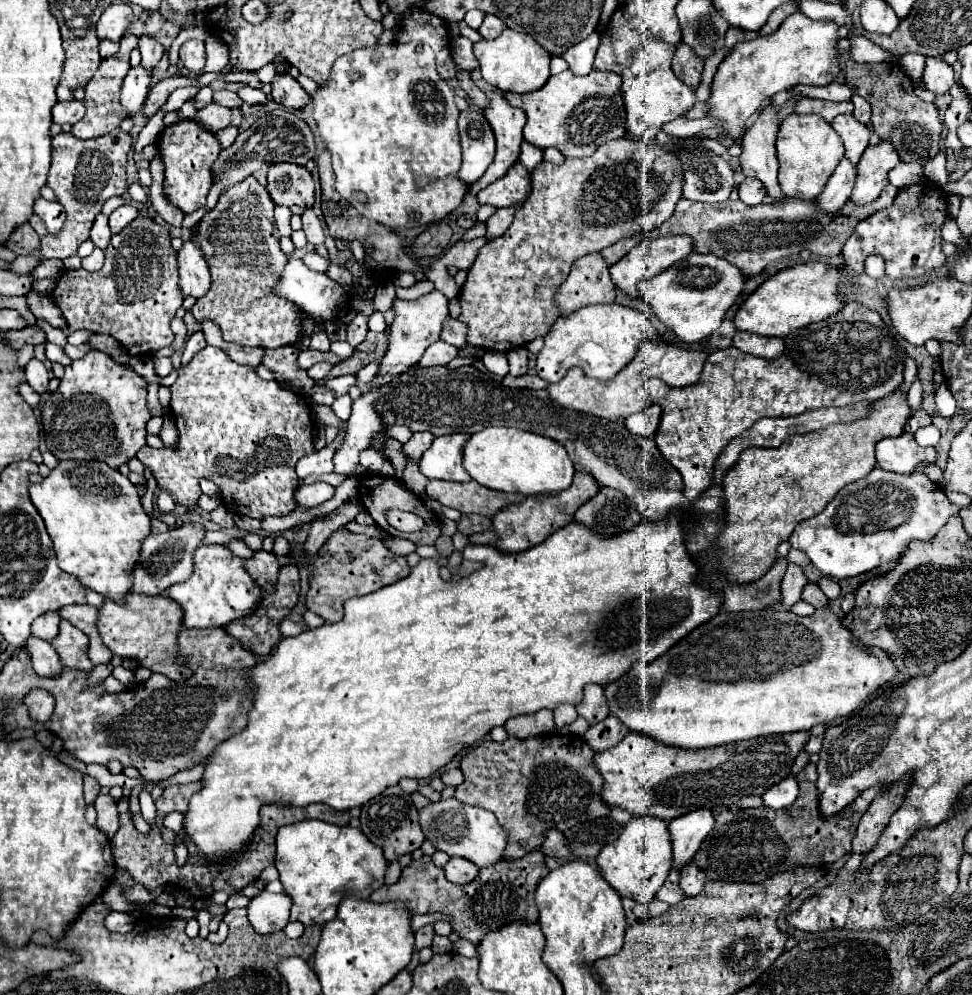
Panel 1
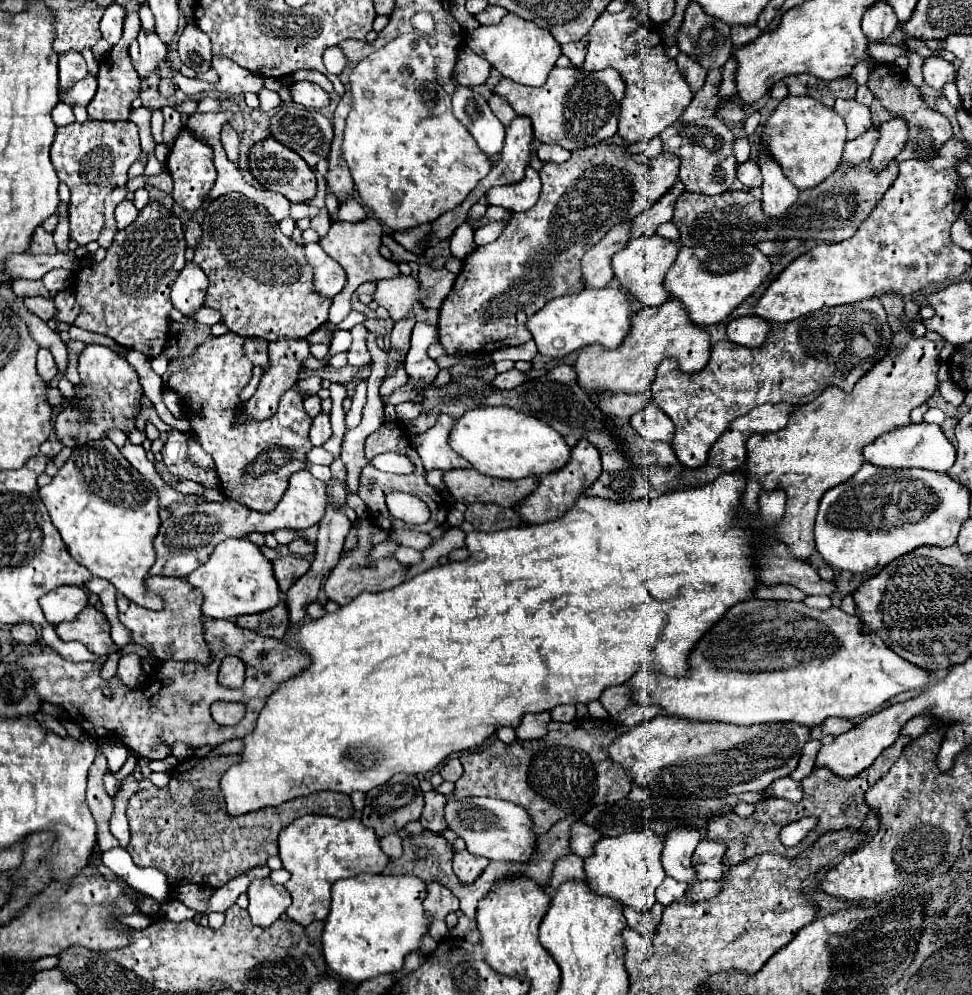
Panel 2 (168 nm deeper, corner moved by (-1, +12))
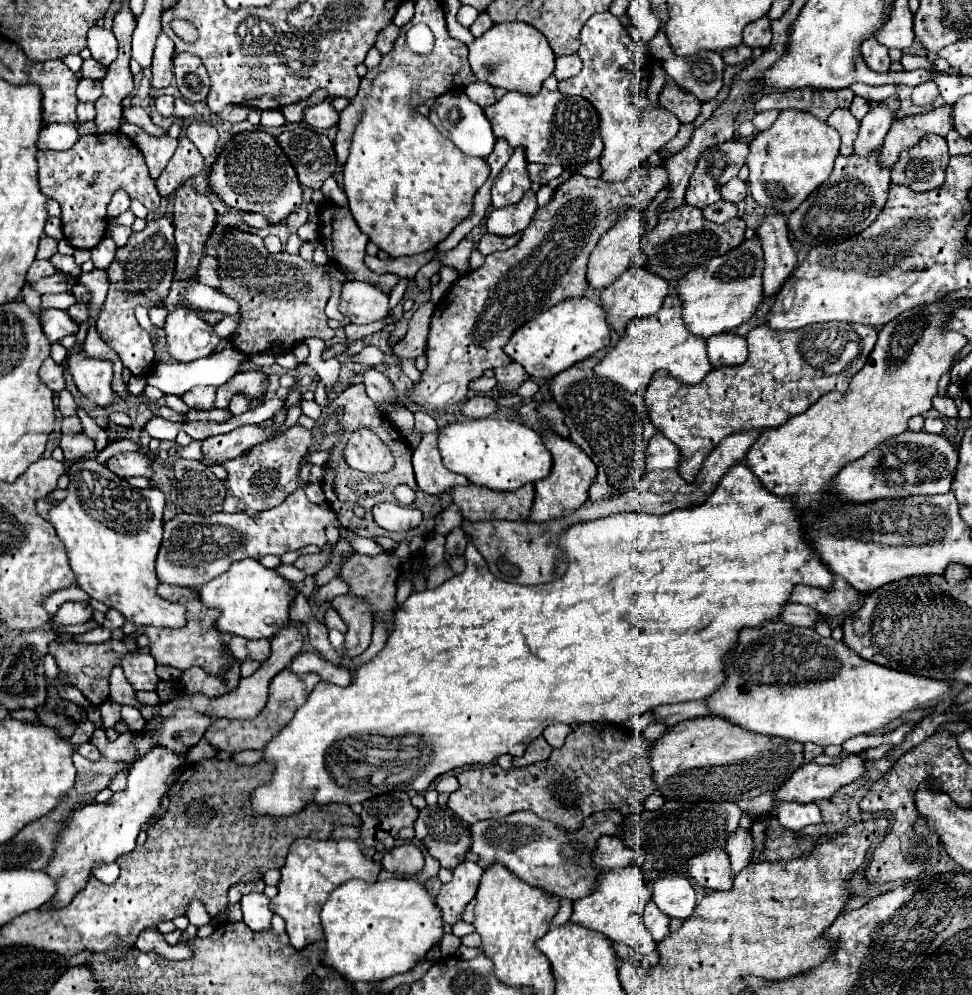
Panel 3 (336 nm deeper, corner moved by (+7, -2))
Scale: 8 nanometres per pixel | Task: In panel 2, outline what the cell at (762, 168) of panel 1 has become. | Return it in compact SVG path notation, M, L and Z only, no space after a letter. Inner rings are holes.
M761 140L757 144L757 152L757 166L763 174L763 210L767 210L765 214L769 216L781 216L795 202L799 190L785 178L783 170L775 162L775 158L771 158L767 146L763 146Z

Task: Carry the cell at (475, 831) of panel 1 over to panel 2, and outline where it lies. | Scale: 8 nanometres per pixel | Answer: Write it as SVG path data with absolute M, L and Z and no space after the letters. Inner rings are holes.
M449 796L445 804L445 824L465 840L467 850L475 856L485 856L499 862L521 862L523 858L531 858L531 846L535 844L535 834L531 834L531 820L521 806L511 802L479 796L457 800L455 796Z

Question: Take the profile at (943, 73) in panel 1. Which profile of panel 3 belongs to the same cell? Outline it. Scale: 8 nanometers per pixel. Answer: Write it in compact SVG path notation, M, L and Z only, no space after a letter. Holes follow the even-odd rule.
M925 82L913 88L913 104L923 106L923 104L931 104L935 98L939 96L939 88L935 82Z

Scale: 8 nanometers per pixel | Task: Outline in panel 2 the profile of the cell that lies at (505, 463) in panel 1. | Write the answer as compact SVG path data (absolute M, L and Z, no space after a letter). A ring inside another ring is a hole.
M475 408L463 414L451 430L451 448L477 472L505 480L557 472L571 458L571 448L557 430L511 408Z

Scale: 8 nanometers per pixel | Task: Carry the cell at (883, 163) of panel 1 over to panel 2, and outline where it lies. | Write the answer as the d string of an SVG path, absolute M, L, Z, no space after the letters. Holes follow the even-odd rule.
M893 118L879 126L879 140L869 158L871 172L879 174L887 164L901 152L907 140L907 122L903 118Z

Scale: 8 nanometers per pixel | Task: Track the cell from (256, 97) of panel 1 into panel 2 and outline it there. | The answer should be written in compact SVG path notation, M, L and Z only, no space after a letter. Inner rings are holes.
M261 88L257 92L257 96L259 96L259 102L261 102L261 110L271 110L271 108L275 108L275 106L281 104L279 94L277 92L271 92L267 88Z

